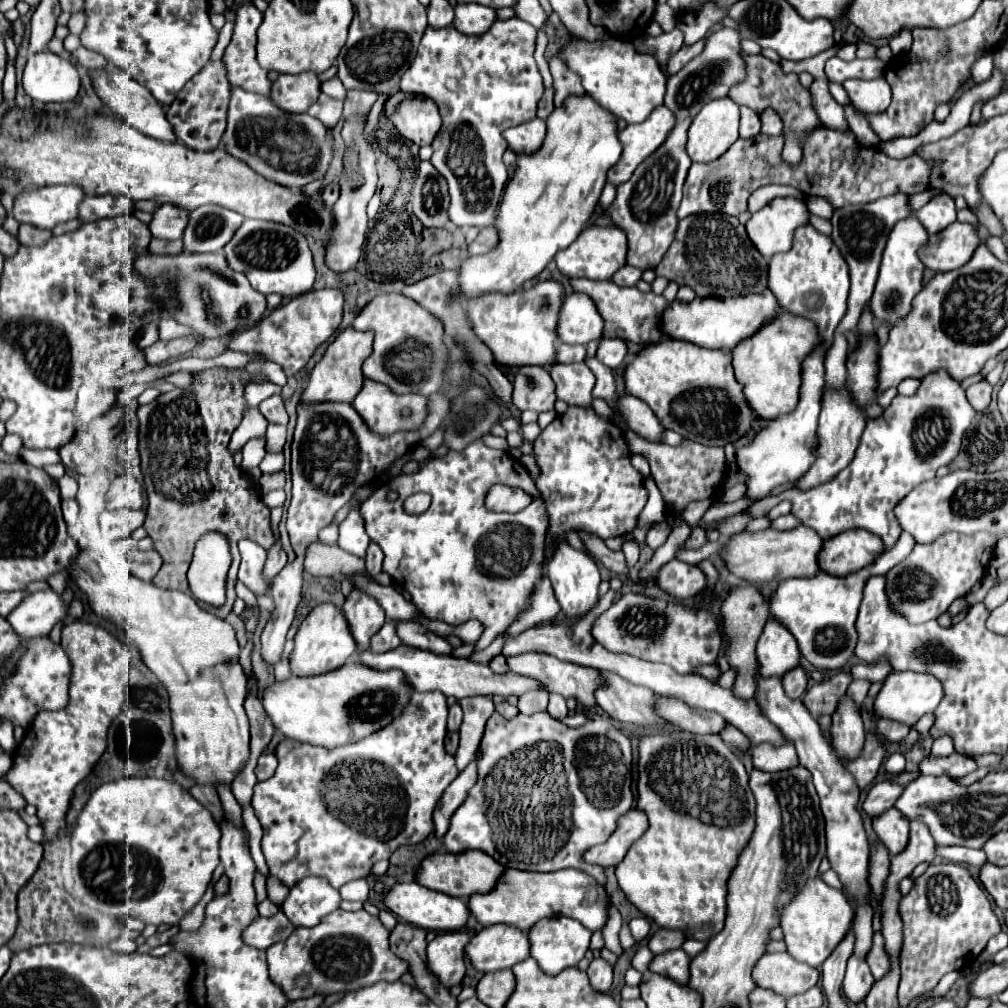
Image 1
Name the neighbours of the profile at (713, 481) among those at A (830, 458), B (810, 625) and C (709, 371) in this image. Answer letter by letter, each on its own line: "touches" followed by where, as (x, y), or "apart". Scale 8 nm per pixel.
A: apart
B: apart
C: touches (703, 444)

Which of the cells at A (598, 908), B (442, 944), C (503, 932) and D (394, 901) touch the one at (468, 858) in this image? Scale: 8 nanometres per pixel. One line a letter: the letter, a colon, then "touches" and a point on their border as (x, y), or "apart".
A: touches (488, 891)
B: apart
C: apart
D: touches (441, 891)

